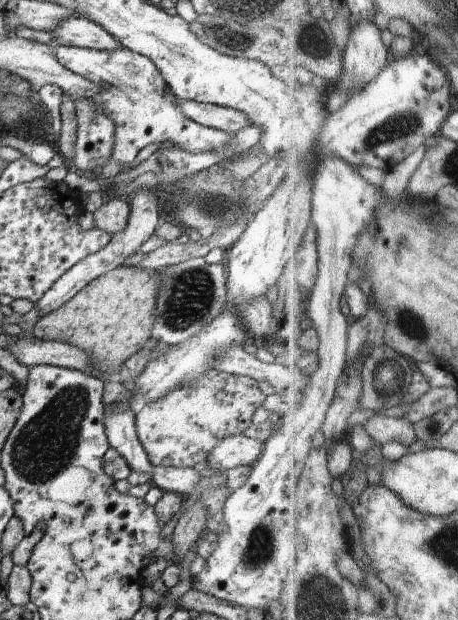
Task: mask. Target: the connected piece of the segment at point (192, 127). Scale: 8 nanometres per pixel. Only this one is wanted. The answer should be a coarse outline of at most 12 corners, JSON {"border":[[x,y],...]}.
{"border":[[52,46],[65,69],[103,85],[115,124],[91,177],[115,177],[143,147],[215,152],[229,132],[190,120],[149,57]]}

